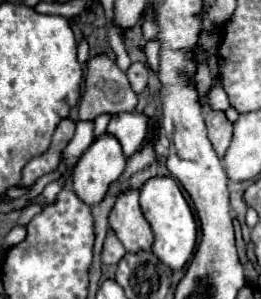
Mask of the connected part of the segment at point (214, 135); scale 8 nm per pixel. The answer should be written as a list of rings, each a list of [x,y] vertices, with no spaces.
[[[206,110],[204,120],[206,120],[206,128],[208,128],[208,138],[218,154],[218,158],[222,160],[222,156],[226,154],[226,148],[230,146],[232,122],[228,122],[224,112],[216,112],[216,110]]]

